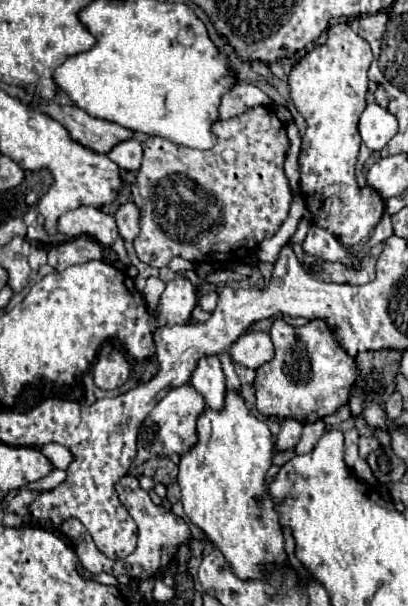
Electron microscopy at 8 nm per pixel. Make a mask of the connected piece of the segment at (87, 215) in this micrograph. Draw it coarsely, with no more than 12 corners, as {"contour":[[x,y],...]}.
{"contour":[[93,206],[59,218],[67,238],[87,234],[103,246],[119,236],[115,218]]}

